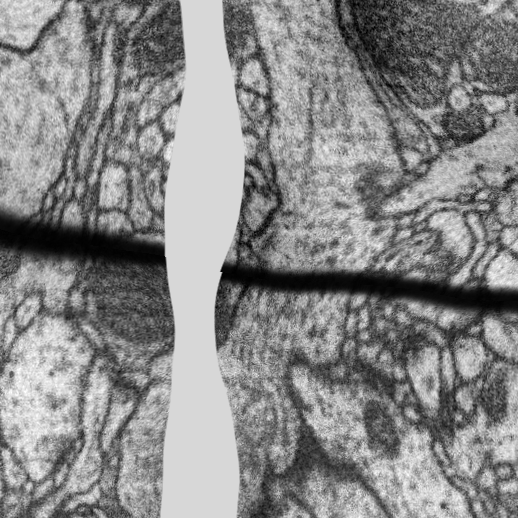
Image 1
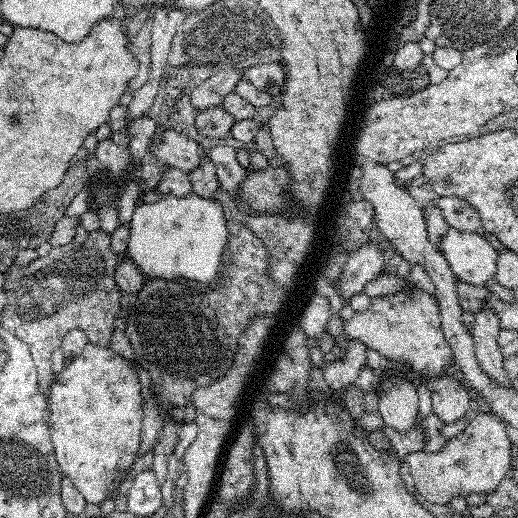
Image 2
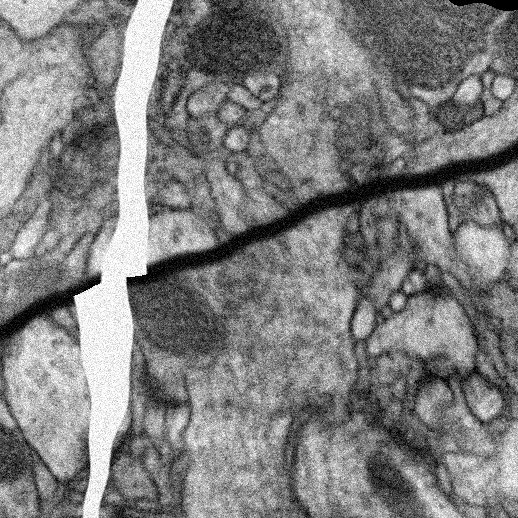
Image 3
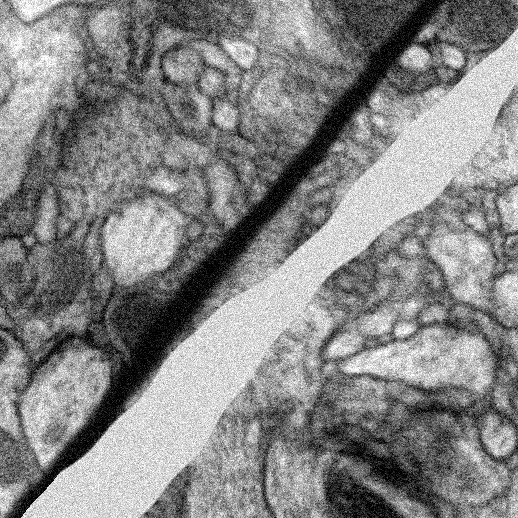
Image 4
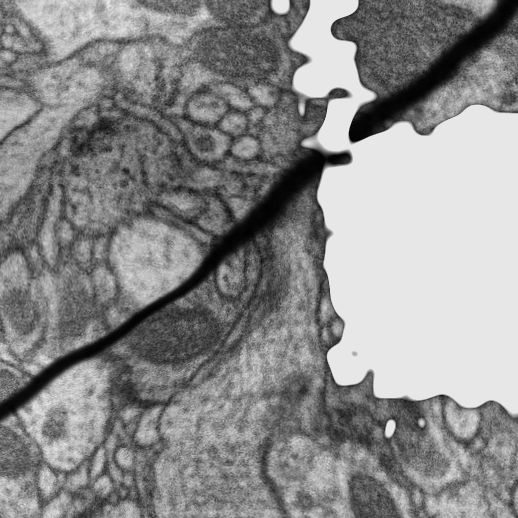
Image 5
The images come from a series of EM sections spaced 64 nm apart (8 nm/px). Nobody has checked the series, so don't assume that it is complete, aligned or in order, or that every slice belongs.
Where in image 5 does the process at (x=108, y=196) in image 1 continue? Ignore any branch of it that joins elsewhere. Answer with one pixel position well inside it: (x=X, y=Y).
(x=210, y=179)

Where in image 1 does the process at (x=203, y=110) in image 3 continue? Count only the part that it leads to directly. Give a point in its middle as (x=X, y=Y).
(x=161, y=96)

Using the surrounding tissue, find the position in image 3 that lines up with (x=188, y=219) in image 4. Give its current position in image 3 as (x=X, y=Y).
(x=206, y=236)

